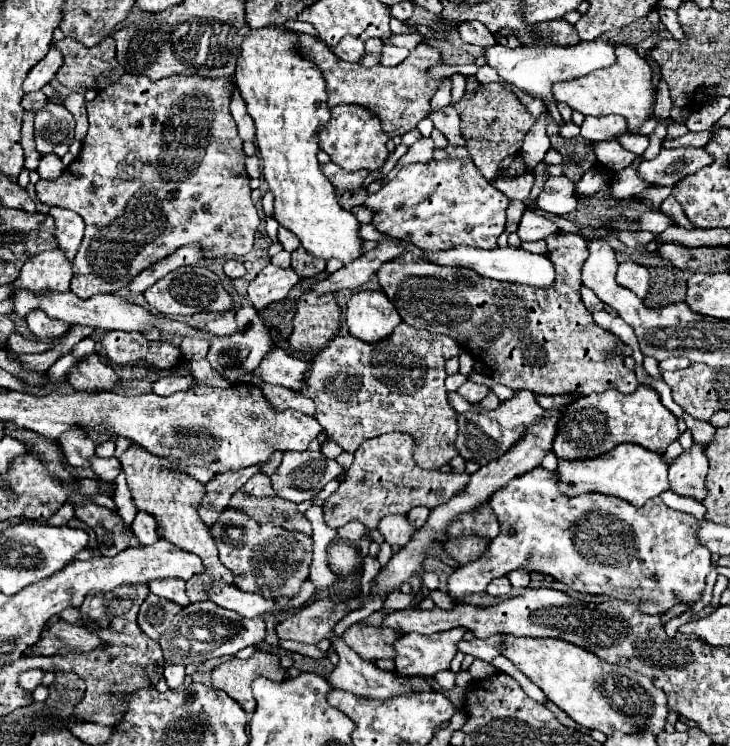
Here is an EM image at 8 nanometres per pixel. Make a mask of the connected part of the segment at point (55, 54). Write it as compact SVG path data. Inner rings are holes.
M50 48L50 52L28 72L24 80L24 92L34 92L46 86L62 66L62 52L58 48Z

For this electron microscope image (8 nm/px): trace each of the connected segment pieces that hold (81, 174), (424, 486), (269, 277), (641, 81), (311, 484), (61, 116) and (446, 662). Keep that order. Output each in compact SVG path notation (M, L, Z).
M124 74L118 82L110 84L108 88L104 88L102 92L98 92L98 96L92 102L86 102L88 108L88 134L82 142L82 152L80 156L72 162L72 166L66 168L66 172L62 172L62 176L58 180L38 180L34 190L36 196L42 204L48 206L60 206L60 208L68 208L76 214L82 216L84 224L86 224L86 232L84 232L84 240L78 248L76 258L72 260L72 268L74 268L74 278L70 282L70 290L78 296L94 296L94 294L112 294L118 292L122 288L126 288L130 284L130 280L134 276L138 276L142 270L150 268L150 264L160 262L162 258L170 256L174 250L186 246L186 244L198 244L202 250L202 258L206 260L216 260L216 258L224 258L224 256L246 256L256 240L256 228L260 224L260 216L256 212L256 206L252 204L250 198L250 178L246 174L244 168L244 150L242 150L242 140L238 138L236 132L236 122L230 114L230 96L234 92L234 80L230 76L226 78L206 78L206 76L186 76L186 74L176 74L170 78L162 78L158 82L152 82L146 76L136 76L136 74Z
M392 432L392 434L384 434L378 438L370 438L366 442L360 444L360 448L354 452L354 462L352 466L346 470L344 474L344 482L340 482L338 490L324 502L322 510L326 516L326 526L330 528L338 528L344 526L352 520L358 520L366 526L366 536L370 536L368 532L378 528L378 522L388 516L388 514L408 514L414 506L426 506L426 508L436 508L444 502L448 502L452 496L456 496L458 492L462 492L466 488L466 484L470 482L470 474L462 472L440 472L440 470L424 470L420 468L414 460L412 460L412 452L414 452L414 440L408 434L400 434L400 432Z
M268 264L248 286L248 298L256 310L266 308L272 302L284 300L292 286L298 284L298 274L292 268L278 268Z
M618 44L614 48L614 54L616 54L616 62L612 66L594 70L586 76L580 76L568 82L556 82L552 86L552 92L556 102L564 102L572 110L578 110L584 116L586 114L588 116L608 116L608 114L624 116L628 120L628 128L634 130L648 120L652 110L652 102L654 102L654 88L650 84L652 70L648 62L642 56L638 56L638 52L628 44Z
M320 450L284 452L280 468L270 476L272 488L280 498L290 502L312 500L330 480L342 476L344 468L326 458Z
M48 102L44 108L40 108L36 112L36 118L34 118L34 142L36 142L36 152L40 156L46 156L42 152L48 152L48 154L54 154L54 156L62 158L68 152L72 140L74 140L74 118L62 104Z
M454 628L454 630L430 634L430 636L404 634L402 638L398 638L394 642L394 650L396 650L394 666L396 666L396 672L400 676L434 676L440 670L448 670L452 658L456 656L456 644L462 640L464 632L466 632L464 628Z

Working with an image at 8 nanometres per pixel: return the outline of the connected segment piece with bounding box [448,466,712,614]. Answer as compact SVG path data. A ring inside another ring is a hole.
M538 466L502 486L490 498L490 508L500 522L500 534L490 540L486 552L478 560L464 564L448 578L450 596L456 600L480 594L486 590L490 580L520 568L552 576L554 580L568 584L574 592L604 594L610 598L632 598L640 602L638 608L644 614L664 614L674 604L694 604L702 598L712 562L710 550L698 540L700 522L690 514L668 508L662 498L648 500L642 508L634 508L624 500L602 494L568 498L558 492L554 472Z

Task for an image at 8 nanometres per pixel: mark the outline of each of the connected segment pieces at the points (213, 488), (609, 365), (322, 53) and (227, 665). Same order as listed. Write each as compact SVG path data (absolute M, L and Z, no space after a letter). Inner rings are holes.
M260 466L256 468L242 468L242 472L224 472L224 474L216 474L216 478L212 482L208 482L206 488L206 496L202 498L200 506L198 506L198 514L202 518L202 522L210 528L216 524L218 514L222 510L226 510L230 496L240 490L250 476L254 476L256 472L260 472Z
M552 234L546 240L548 252L546 258L556 258L556 286L536 288L528 284L512 284L478 276L470 268L438 268L428 260L412 256L410 252L398 256L390 262L384 262L376 272L378 282L388 296L388 300L396 306L400 318L414 326L434 334L446 334L474 358L482 360L492 370L492 380L504 384L512 390L532 390L536 394L556 396L568 392L606 392L610 388L630 394L638 388L638 380L632 370L622 364L622 356L606 358L604 352L622 344L618 336L600 328L592 314L586 310L580 289L582 288L582 266L588 258L588 244L580 234Z
M298 34L302 52L314 60L314 64L322 70L326 86L328 86L328 106L338 106L338 104L360 104L364 108L370 108L378 114L382 120L382 130L390 136L402 136L418 126L422 118L428 116L430 112L430 100L436 94L436 88L428 88L428 70L436 64L442 62L438 48L430 44L418 44L414 50L410 50L408 58L394 66L394 68L382 68L372 66L366 68L362 64L350 64L334 56L330 48L318 38L312 38L308 34Z
M256 652L246 660L232 658L212 670L212 686L226 692L248 714L254 712L256 702L252 698L250 684L254 678L268 678L272 682L284 680L286 672L280 666L280 658L270 652Z

